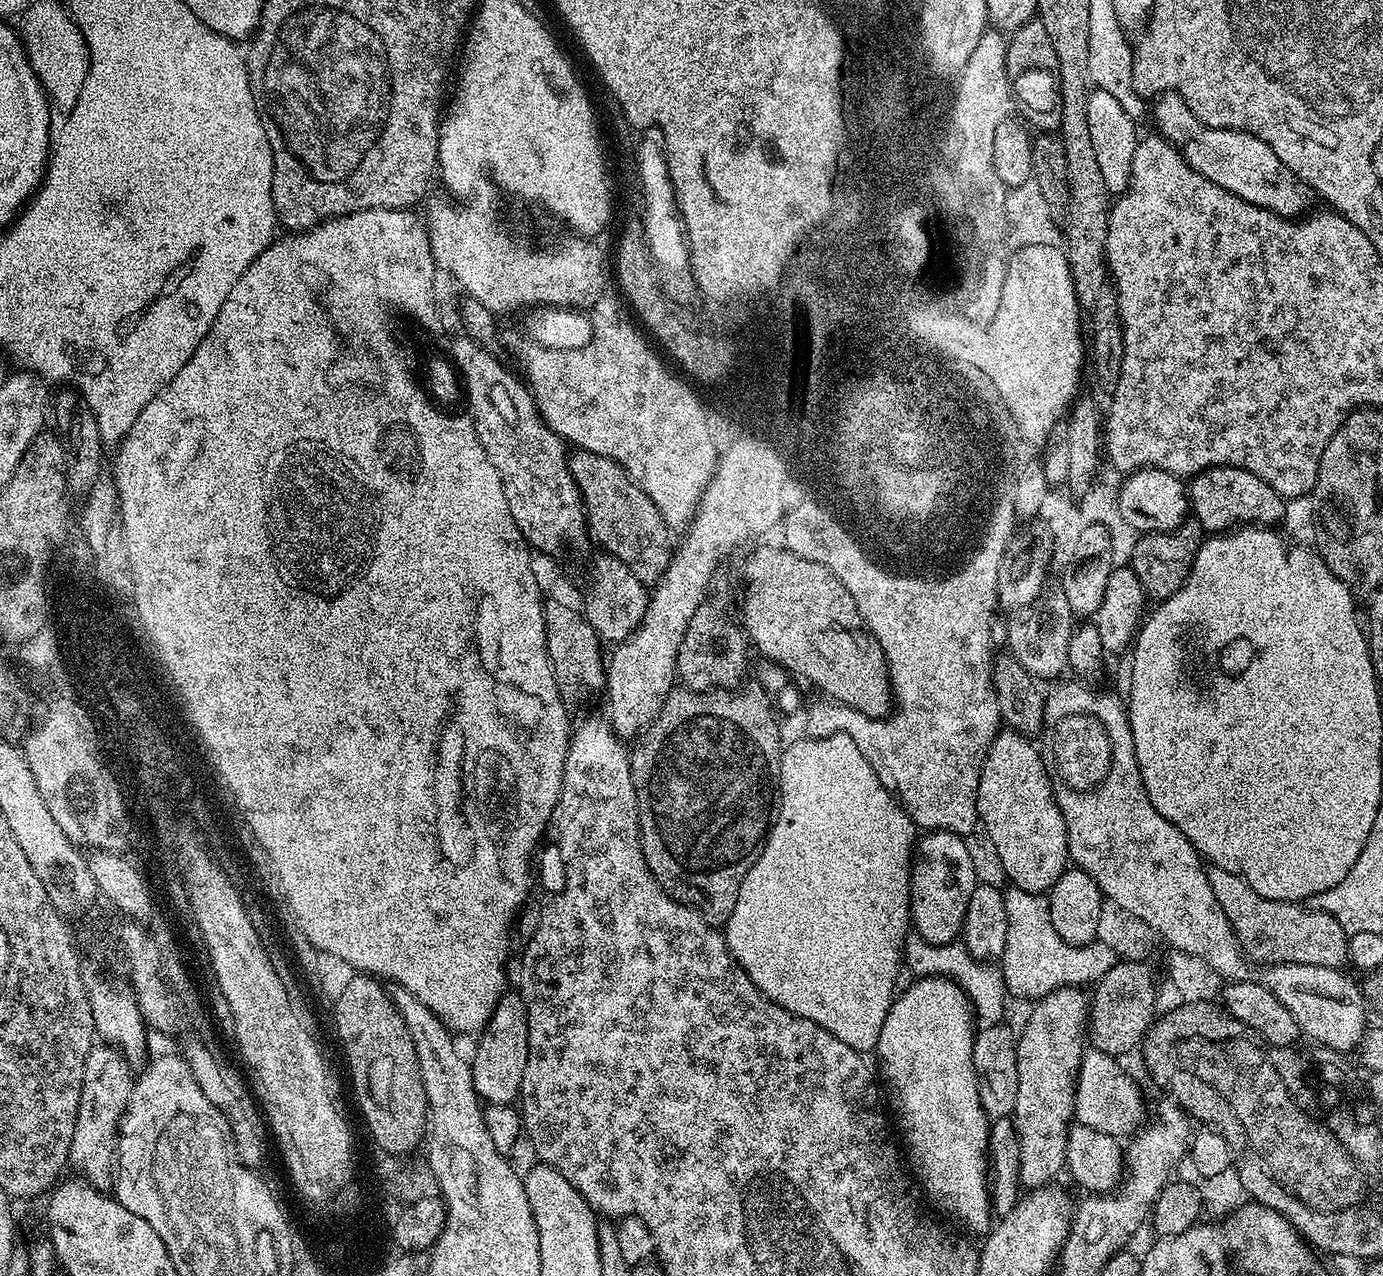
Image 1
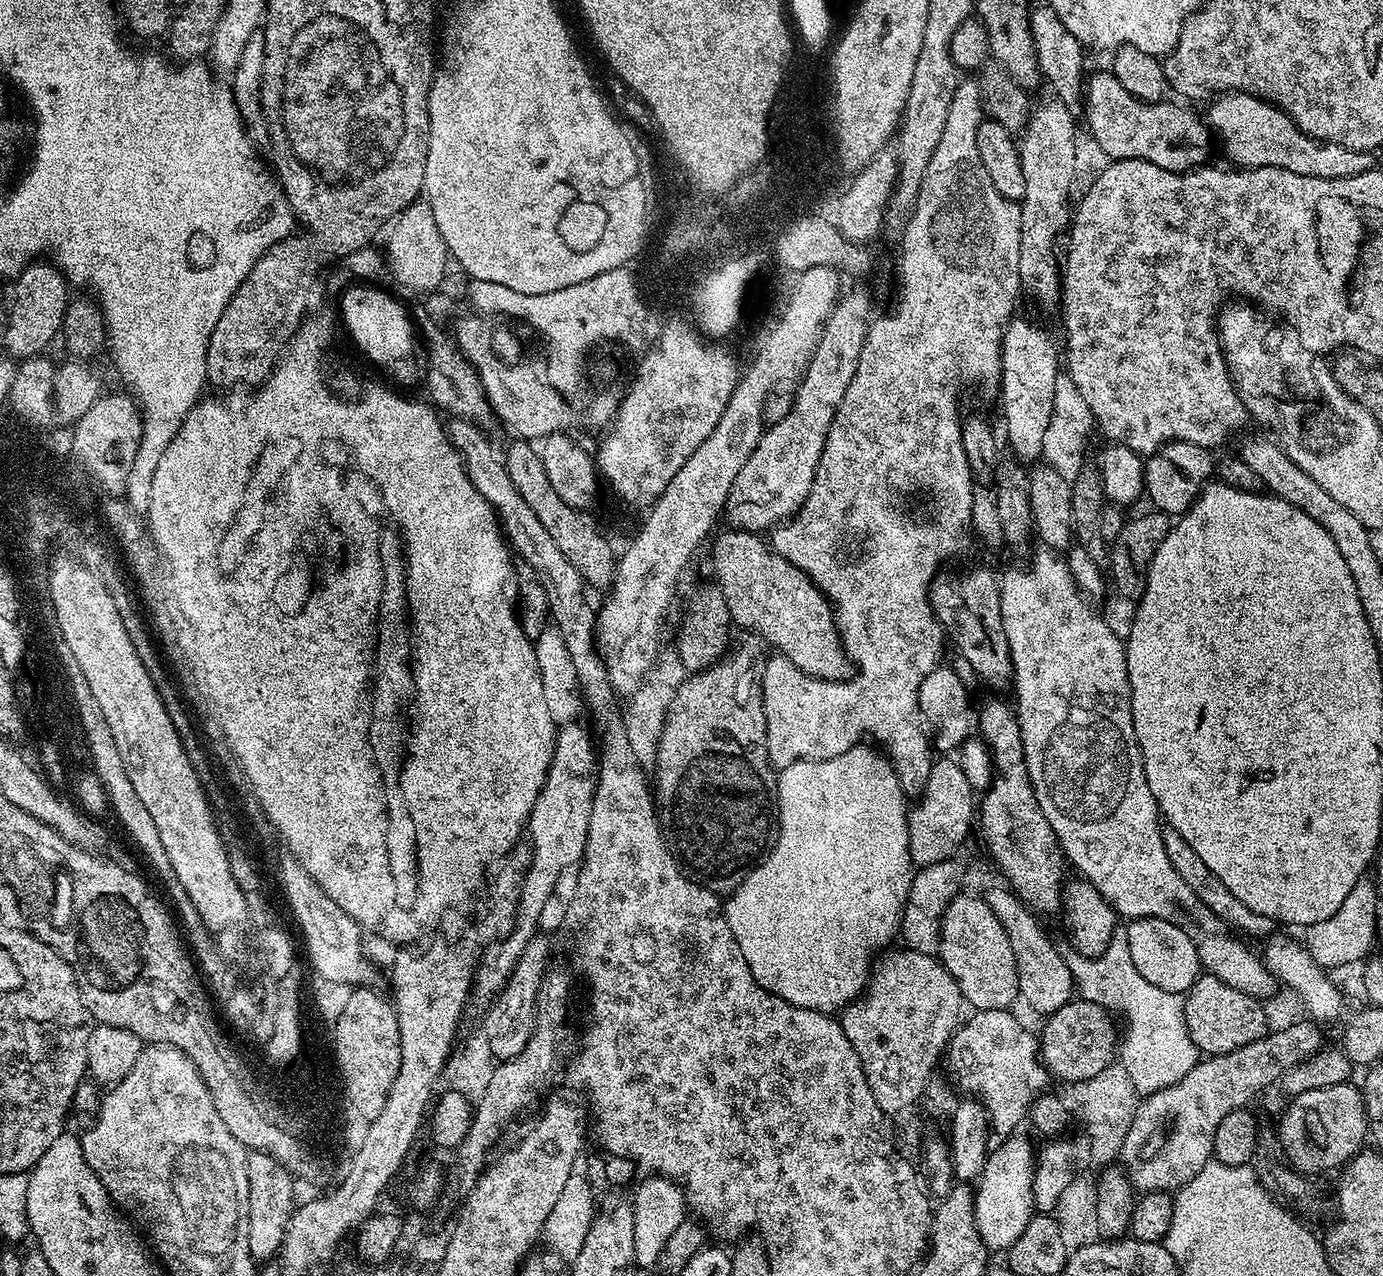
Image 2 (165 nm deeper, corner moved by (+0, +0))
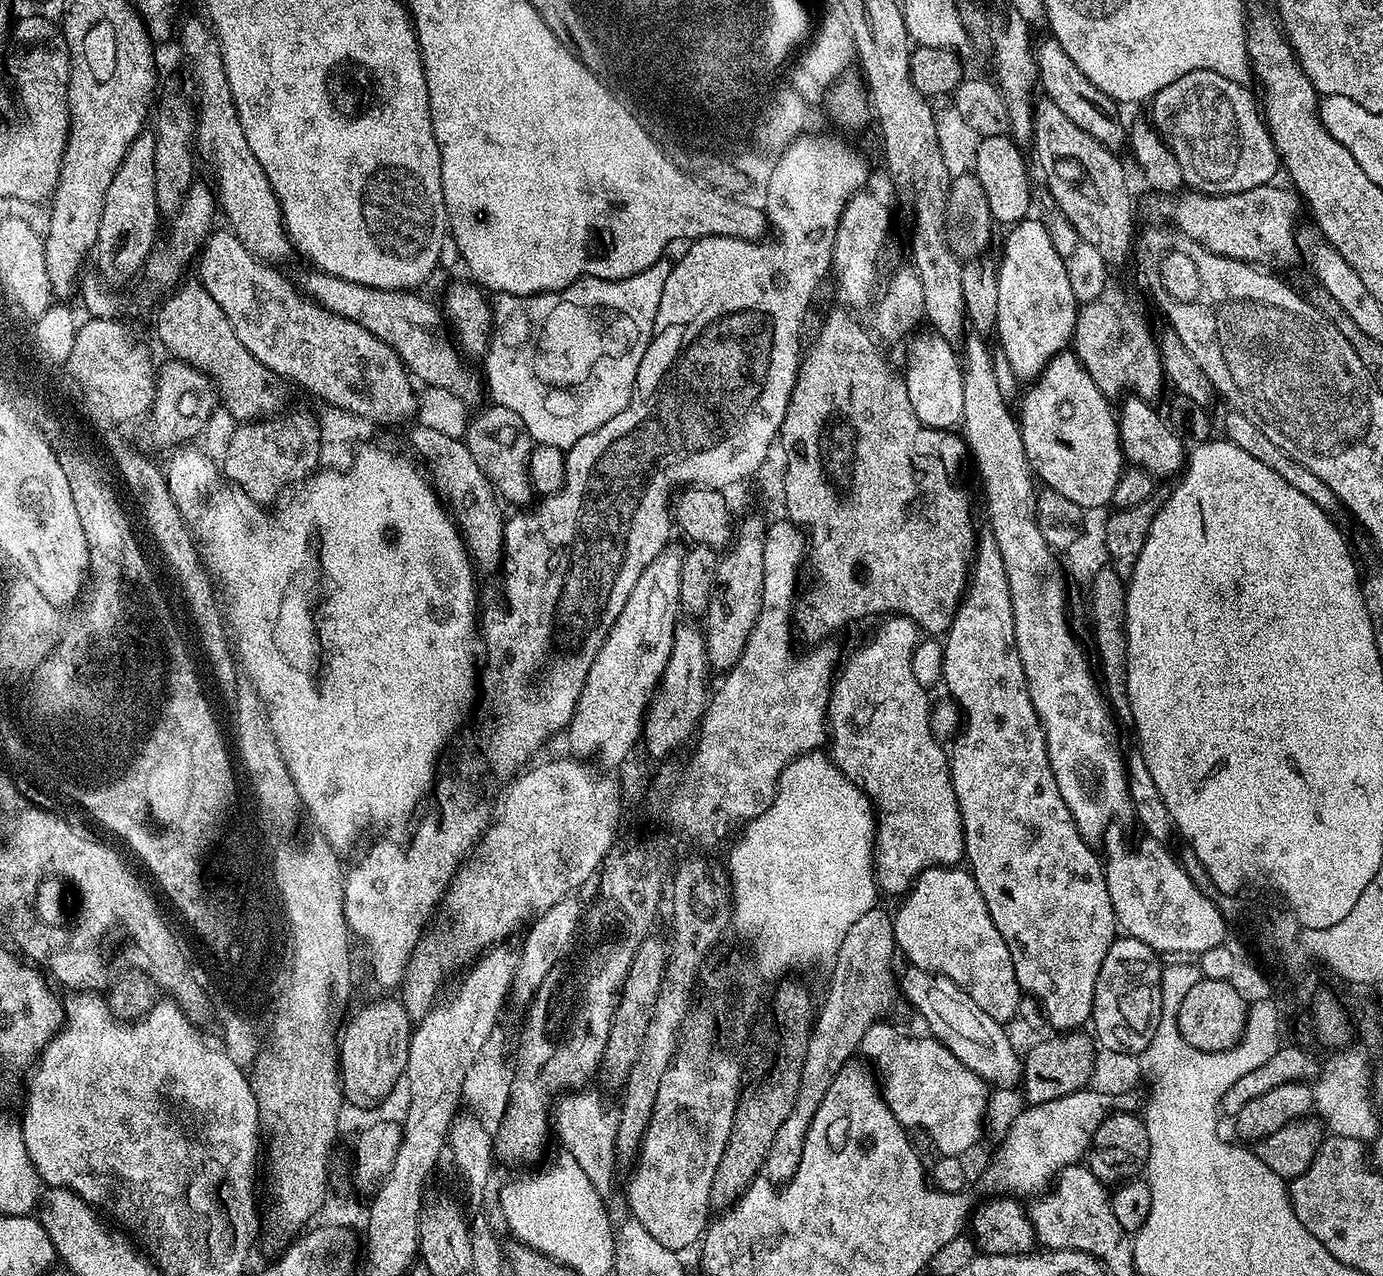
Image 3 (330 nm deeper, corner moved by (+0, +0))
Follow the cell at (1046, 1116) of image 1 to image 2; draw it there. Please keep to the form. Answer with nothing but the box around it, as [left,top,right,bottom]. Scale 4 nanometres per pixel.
[975,1134,1037,1253]

